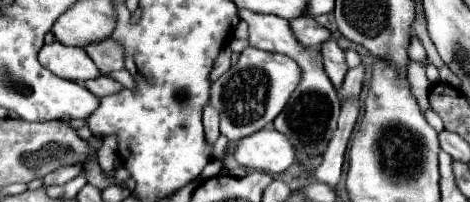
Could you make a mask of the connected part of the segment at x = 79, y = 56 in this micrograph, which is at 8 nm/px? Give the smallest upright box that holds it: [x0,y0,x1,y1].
[39,41,101,81]

